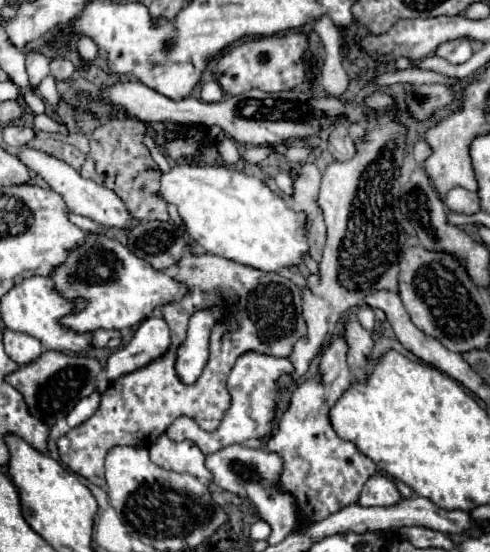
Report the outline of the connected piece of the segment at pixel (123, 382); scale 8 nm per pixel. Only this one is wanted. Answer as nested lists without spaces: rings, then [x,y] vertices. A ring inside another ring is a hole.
[[[206,252],[202,256],[182,256],[182,260],[178,260],[178,274],[174,276],[174,280],[186,284],[188,292],[186,296],[182,296],[182,300],[164,304],[160,308],[162,318],[170,326],[172,344],[168,352],[112,382],[102,394],[102,402],[96,414],[58,440],[58,452],[62,462],[72,472],[84,476],[88,482],[100,488],[104,486],[104,458],[110,448],[148,448],[180,416],[196,420],[202,430],[216,430],[222,414],[230,406],[226,378],[236,358],[244,352],[290,356],[294,342],[306,334],[300,288],[288,278],[282,278],[278,272],[262,272],[252,266],[244,266]],[[220,298],[224,300],[224,304],[234,304],[234,312],[228,320],[214,326],[210,336],[210,358],[204,366],[200,380],[196,380],[194,384],[184,384],[174,372],[174,362],[178,346],[186,340],[188,318],[200,308],[220,304]],[[224,324],[234,328],[224,328]]]

